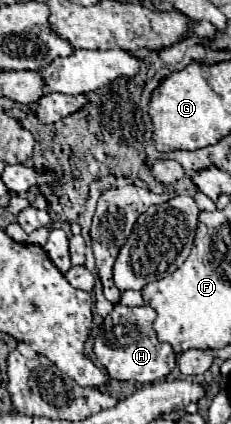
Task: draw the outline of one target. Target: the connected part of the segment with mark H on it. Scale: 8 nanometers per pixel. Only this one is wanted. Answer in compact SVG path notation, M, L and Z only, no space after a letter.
M114 305L110 313L110 321L100 327L100 335L94 339L94 353L98 361L106 367L108 375L118 381L138 381L152 383L164 379L176 367L176 353L170 343L160 343L152 323L156 319L156 311L150 305L142 307L126 307Z

